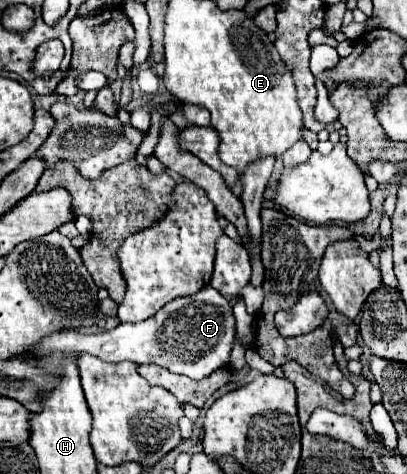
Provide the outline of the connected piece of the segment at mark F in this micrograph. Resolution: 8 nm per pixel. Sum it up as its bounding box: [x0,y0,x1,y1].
[24,286,236,380]

